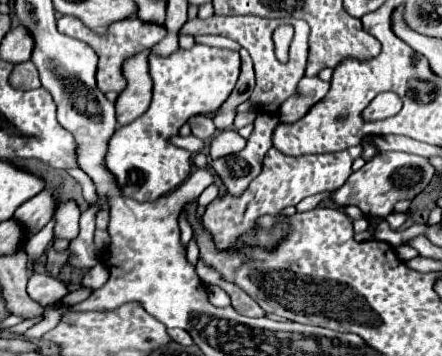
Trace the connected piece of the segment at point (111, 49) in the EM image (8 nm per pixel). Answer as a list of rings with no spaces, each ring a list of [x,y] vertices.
[[[63,16],[57,20],[57,30],[61,34],[73,36],[77,40],[87,42],[95,54],[99,56],[99,68],[97,68],[97,86],[101,92],[121,92],[125,90],[125,76],[123,76],[123,64],[127,58],[131,58],[133,54],[139,54],[141,50],[149,50],[153,48],[157,42],[161,42],[167,36],[165,26],[159,24],[151,24],[151,22],[143,22],[139,18],[129,18],[129,20],[121,20],[121,22],[113,22],[105,34],[95,34],[91,32],[85,24],[81,24],[77,18],[73,16]]]

